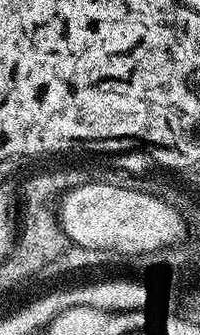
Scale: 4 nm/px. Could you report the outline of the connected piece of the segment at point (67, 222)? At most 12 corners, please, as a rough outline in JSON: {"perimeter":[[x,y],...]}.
{"perimeter":[[108,183],[66,190],[56,220],[85,251],[184,233],[161,199]]}

